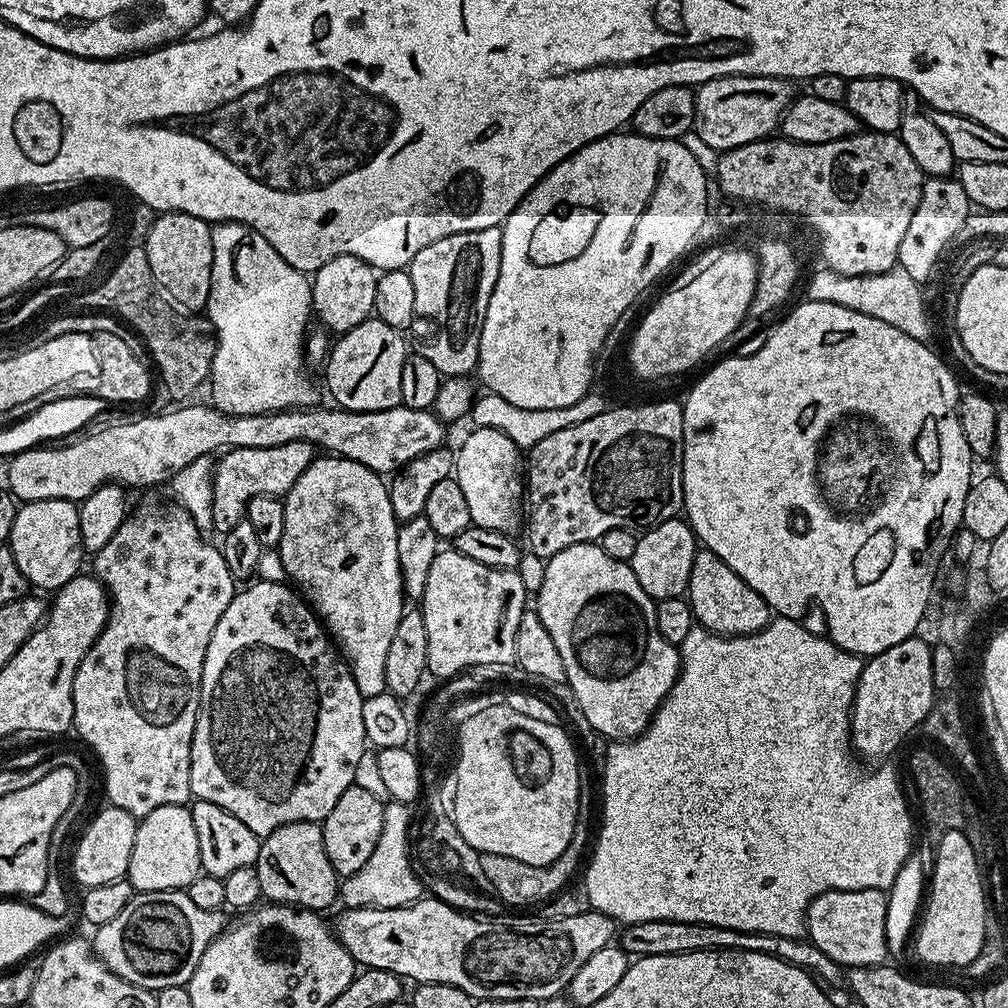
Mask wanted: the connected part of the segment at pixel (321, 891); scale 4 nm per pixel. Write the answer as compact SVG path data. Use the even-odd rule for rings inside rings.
M294 822L263 837L255 867L265 901L309 910L325 910L337 903L338 877L334 866L330 866L330 858L326 858L324 830L319 823Z

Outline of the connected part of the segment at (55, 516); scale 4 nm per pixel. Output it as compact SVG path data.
M30 500L16 509L14 526L6 541L18 562L18 570L33 589L55 590L73 580L81 571L82 547L79 532L79 507L71 500Z

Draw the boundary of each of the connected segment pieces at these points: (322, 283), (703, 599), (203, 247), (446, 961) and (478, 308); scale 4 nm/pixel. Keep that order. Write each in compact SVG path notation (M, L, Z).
M335 256L326 262L311 277L312 311L315 319L320 319L325 329L332 334L343 334L354 330L375 313L374 294L376 293L377 269L370 267L362 258Z
M697 550L694 554L686 599L692 608L695 623L720 636L749 636L766 627L774 616L760 595L750 590L750 586L746 586L746 582L742 582L742 578L738 578L738 574L734 574L734 570L718 558L718 554L707 550Z
M162 212L150 227L142 247L146 250L150 270L154 278L162 286L162 290L173 304L179 306L185 313L203 313L208 307L210 286L212 285L212 267L214 266L214 242L212 241L213 225L202 218L194 218L194 214L181 212Z
M421 898L397 908L344 908L337 914L336 924L334 920L334 931L357 965L365 969L390 971L416 984L449 984L476 1002L522 998L543 1002L559 996L567 989L574 974L578 974L578 970L590 962L590 954L598 954L598 950L609 947L618 932L617 921L595 910L578 914L578 918L537 918L512 925L491 924L488 920L479 920L468 914L441 900Z
M499 227L450 234L426 246L426 250L418 250L406 269L410 282L414 282L416 311L410 344L415 355L438 366L441 377L464 378L475 369L486 306L490 294L494 294L494 282L498 282L503 233L503 227Z

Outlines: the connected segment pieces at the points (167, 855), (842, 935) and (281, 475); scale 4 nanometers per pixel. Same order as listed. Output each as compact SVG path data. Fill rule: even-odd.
M188 804L158 806L158 810L150 810L150 814L137 823L126 877L136 892L186 890L201 872L198 834L194 830L192 809Z
M881 889L827 892L808 907L806 936L826 958L845 969L875 968L889 959L886 936L888 897Z
M286 442L286 446L269 446L267 450L257 448L230 448L216 461L216 473L212 479L212 494L210 497L210 524L217 528L220 534L234 530L240 520L245 519L248 503L256 496L275 496L283 498L288 491L302 478L302 470L310 466L314 459L314 445L310 442Z

